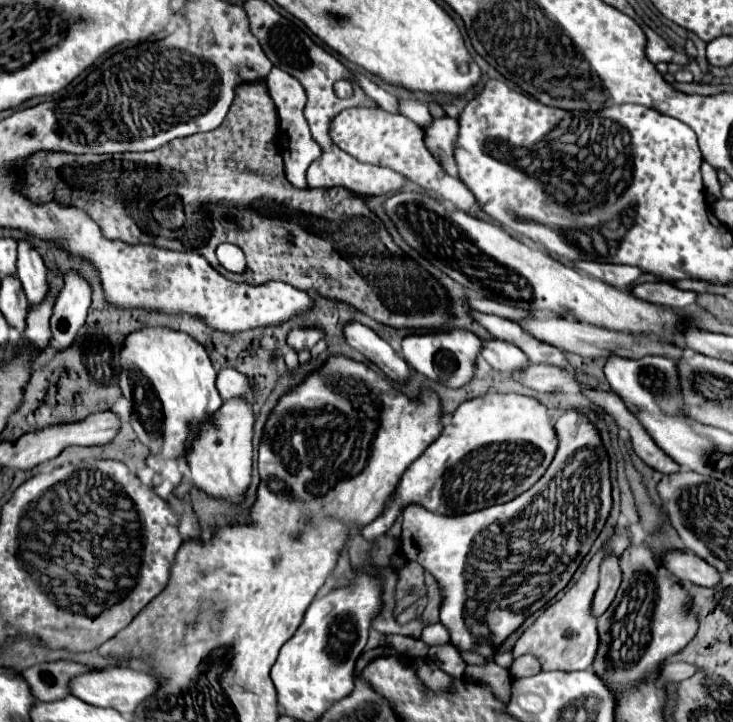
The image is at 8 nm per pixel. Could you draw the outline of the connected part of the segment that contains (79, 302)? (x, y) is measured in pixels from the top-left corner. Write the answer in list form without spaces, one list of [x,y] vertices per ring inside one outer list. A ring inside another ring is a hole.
[[[69,273],[65,277],[63,289],[55,299],[53,315],[49,319],[53,341],[59,349],[73,347],[79,329],[85,325],[89,305],[91,305],[91,291],[87,281],[75,273]]]

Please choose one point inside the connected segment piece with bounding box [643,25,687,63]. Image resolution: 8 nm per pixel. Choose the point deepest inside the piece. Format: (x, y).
(657, 50)

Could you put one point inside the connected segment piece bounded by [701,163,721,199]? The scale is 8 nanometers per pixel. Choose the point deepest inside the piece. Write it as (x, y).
(710, 179)

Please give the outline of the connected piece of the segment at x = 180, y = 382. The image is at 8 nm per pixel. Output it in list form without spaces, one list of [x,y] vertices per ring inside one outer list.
[[[147,327],[137,331],[135,335],[127,337],[127,343],[121,351],[121,375],[119,385],[125,399],[131,399],[133,413],[131,413],[131,427],[137,433],[139,441],[149,447],[147,465],[155,471],[153,487],[161,485],[163,479],[169,479],[173,487],[177,487],[183,479],[183,473],[178,470],[179,459],[187,455],[187,449],[199,435],[201,425],[221,409],[223,399],[217,391],[217,371],[213,369],[209,355],[203,345],[199,345],[193,337],[181,331],[171,331],[163,327]]]

